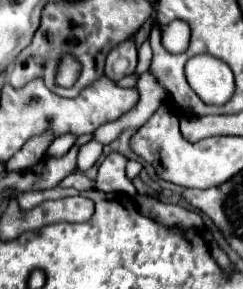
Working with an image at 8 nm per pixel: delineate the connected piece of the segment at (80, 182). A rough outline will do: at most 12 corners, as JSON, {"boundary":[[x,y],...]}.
{"boundary":[[72,173],[60,181],[60,187],[88,191],[94,187],[82,173]]}

